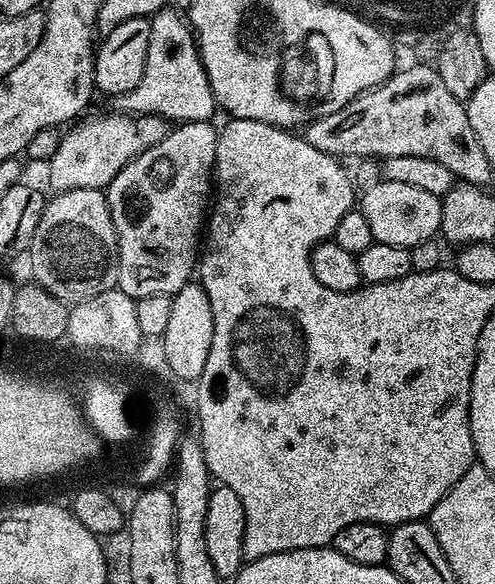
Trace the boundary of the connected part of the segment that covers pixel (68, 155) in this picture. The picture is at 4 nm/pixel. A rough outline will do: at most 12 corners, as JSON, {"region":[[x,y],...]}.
{"region":[[159,115],[84,118],[45,167],[52,192],[106,189],[167,136]]}

